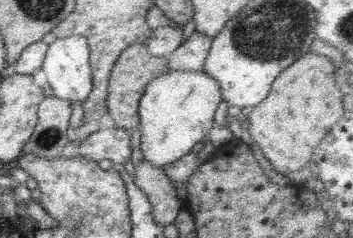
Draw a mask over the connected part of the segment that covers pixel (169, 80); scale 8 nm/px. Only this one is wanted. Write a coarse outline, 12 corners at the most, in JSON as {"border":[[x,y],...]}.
{"border":[[170,68],[139,100],[140,150],[163,168],[207,140],[222,102]]}

